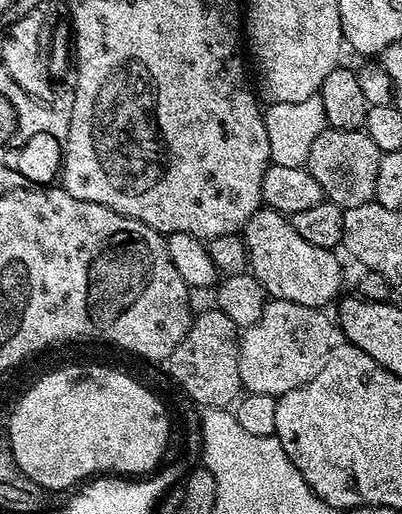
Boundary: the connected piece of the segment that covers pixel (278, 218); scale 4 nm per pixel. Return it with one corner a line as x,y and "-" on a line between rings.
267,207
260,208
244,224
242,236
248,248
248,268
252,276
260,280
269,298
302,303
302,307
311,309
324,309
341,296
337,254
331,249
306,243
306,239
294,231
285,214

